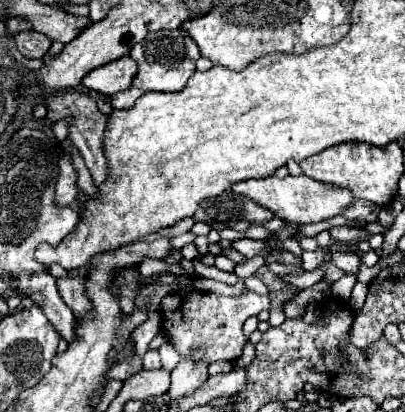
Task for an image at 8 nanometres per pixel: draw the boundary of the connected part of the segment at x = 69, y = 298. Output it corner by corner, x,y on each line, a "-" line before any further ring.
76,276
60,278
58,292
62,300
72,308
74,314
82,316
90,310
90,300
86,298
86,292
84,292
84,278
76,278

